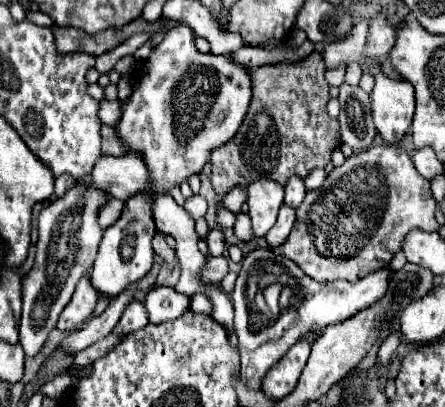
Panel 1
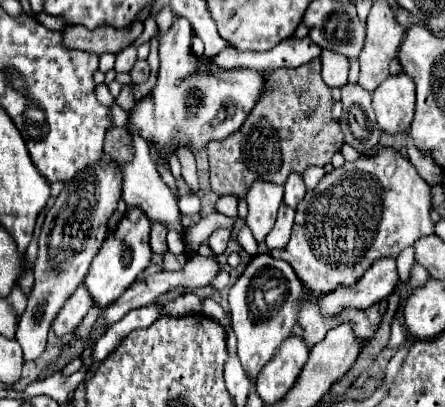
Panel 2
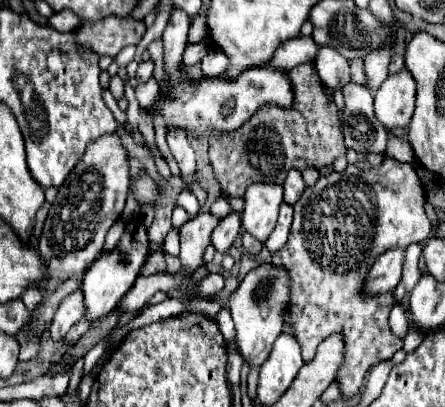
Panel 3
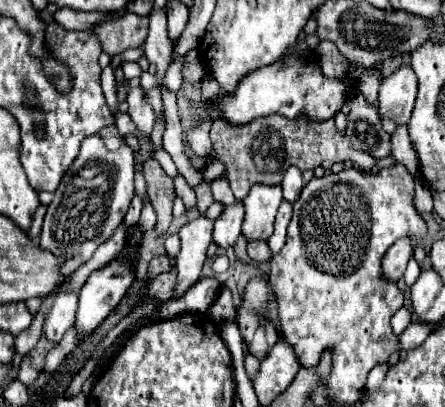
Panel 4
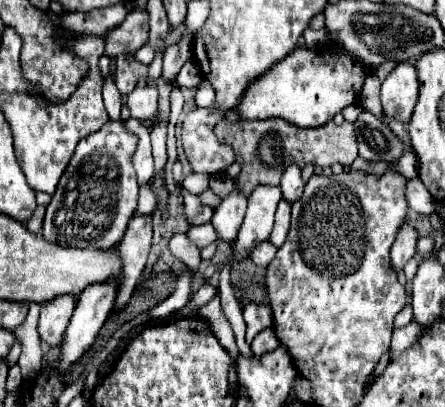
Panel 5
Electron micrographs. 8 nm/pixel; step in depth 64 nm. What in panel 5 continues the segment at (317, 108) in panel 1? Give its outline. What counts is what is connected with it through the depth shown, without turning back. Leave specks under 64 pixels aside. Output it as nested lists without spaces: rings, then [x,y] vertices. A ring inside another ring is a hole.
[[[268,118],[268,120],[244,120],[244,122],[230,122],[224,120],[216,126],[216,134],[220,136],[222,142],[228,142],[234,148],[236,154],[236,162],[242,166],[242,172],[238,176],[238,186],[240,190],[250,196],[250,192],[258,186],[258,184],[272,184],[278,186],[282,172],[290,166],[296,164],[300,168],[304,168],[306,164],[314,164],[320,168],[330,168],[334,162],[340,162],[342,166],[350,166],[356,158],[358,158],[358,144],[356,144],[356,134],[352,130],[338,130],[338,126],[334,122],[328,122],[326,126],[320,128],[298,128],[282,118]]]

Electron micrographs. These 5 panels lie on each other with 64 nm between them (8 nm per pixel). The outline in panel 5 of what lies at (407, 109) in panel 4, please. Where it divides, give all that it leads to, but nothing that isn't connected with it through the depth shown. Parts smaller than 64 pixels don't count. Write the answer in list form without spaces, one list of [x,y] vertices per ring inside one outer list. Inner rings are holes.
[[[400,62],[382,82],[382,110],[388,118],[410,122],[418,100],[418,74],[412,62]]]

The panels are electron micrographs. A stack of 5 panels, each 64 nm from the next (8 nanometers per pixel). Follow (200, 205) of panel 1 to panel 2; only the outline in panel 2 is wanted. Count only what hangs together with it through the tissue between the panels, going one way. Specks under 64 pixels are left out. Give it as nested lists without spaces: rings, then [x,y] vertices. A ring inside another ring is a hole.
[[[180,196],[178,198],[178,208],[184,212],[184,214],[198,214],[200,212],[200,198],[198,196]]]

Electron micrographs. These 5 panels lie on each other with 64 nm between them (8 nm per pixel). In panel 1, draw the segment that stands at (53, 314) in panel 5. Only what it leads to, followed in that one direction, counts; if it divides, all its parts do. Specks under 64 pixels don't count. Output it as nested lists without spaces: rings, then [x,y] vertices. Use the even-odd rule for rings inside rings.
[[[86,276],[80,278],[72,300],[68,302],[68,306],[66,306],[64,312],[60,314],[60,320],[58,320],[56,328],[58,328],[60,332],[70,332],[70,330],[74,330],[76,326],[84,324],[84,322],[90,318],[96,302],[98,302],[98,298],[100,298],[100,294],[96,294],[96,290],[92,288],[90,280],[88,280]]]

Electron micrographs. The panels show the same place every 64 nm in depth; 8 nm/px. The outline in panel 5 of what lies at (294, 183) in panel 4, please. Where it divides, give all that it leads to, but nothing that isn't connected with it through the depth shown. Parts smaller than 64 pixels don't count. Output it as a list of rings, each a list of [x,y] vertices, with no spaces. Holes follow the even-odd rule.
[[[292,164],[292,166],[282,174],[280,188],[282,188],[284,200],[288,200],[290,204],[296,202],[296,200],[302,196],[304,182],[302,182],[302,178],[300,178],[300,168],[298,168],[296,164]]]

